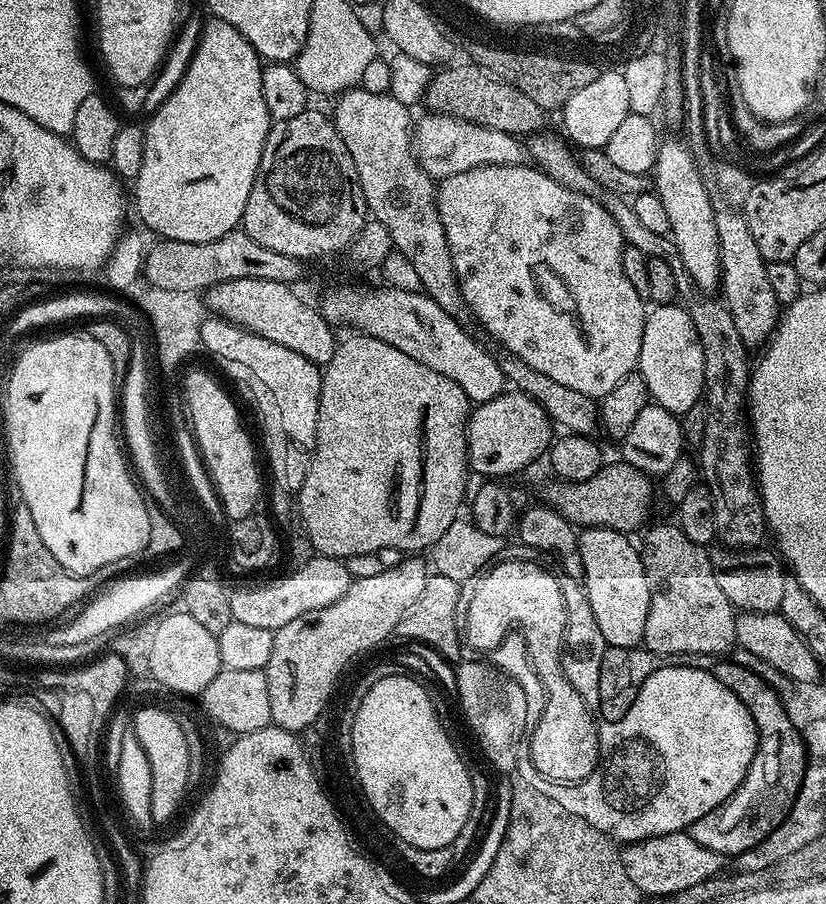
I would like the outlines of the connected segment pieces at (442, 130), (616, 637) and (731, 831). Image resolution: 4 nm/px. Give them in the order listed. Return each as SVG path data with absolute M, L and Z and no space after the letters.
M427 115L415 121L414 147L420 165L437 182L454 174L462 174L466 170L474 170L478 166L525 163L526 144L523 139L506 134L502 130L490 130L490 126L478 126L474 122L466 122L453 116Z
M585 528L579 533L580 557L584 567L584 593L590 598L594 618L602 630L602 638L610 648L639 648L646 634L646 616L650 614L650 586L644 569L641 549L631 544L629 537L613 528Z
M779 700L777 704L770 704L770 720L754 720L754 726L757 735L756 753L750 762L750 770L746 778L742 778L738 790L734 790L734 794L730 794L726 802L710 810L710 814L698 818L698 822L694 822L690 829L692 838L700 846L720 852L725 858L737 858L744 851L758 846L758 842L765 840L788 817L788 812L792 808L788 800L793 803L796 801L804 777L800 772L800 746L804 743L804 738L801 729L787 717L783 701Z

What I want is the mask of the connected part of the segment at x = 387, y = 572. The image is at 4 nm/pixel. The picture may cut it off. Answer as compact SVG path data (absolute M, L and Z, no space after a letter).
M406 558L396 568L385 568L382 574L374 574L374 578L353 580L338 602L332 602L322 610L302 614L302 618L294 618L294 622L286 622L286 626L275 629L274 651L270 653L270 662L266 669L272 724L275 727L300 734L324 704L332 680L337 681L345 675L344 667L359 652L368 652L371 648L378 647L388 635L391 637L395 633L398 622L402 622L402 614L406 614L406 610L410 610L410 606L418 602L418 597L426 587L430 568L425 564L420 558Z

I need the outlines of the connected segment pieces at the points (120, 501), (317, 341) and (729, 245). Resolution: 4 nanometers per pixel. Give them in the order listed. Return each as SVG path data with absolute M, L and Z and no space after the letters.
M85 334L79 336L56 336L53 340L40 340L32 344L21 356L15 357L15 364L9 380L9 397L6 398L12 432L12 452L9 458L12 472L16 475L20 487L20 498L26 502L30 514L34 518L34 526L38 526L38 534L42 534L42 542L46 542L46 550L54 554L56 561L77 578L88 576L107 564L116 564L127 556L136 556L144 547L149 547L154 525L148 517L148 508L136 489L137 481L130 471L121 437L118 435L118 385L115 382L114 366L111 365L110 355L100 342Z
M238 278L230 282L215 284L207 289L206 308L240 328L258 334L262 338L270 338L270 342L278 342L286 346L286 350L294 350L302 354L311 364L323 366L334 358L338 343L333 325L326 317L320 315L315 307L312 308L296 293L297 289L282 282L266 282L262 278Z
M722 206L716 208L716 216L715 216L715 224L716 229L719 234L719 248L720 248L720 270L721 270L721 290L724 290L724 294L722 294L723 301L726 303L729 311L732 313L734 322L736 322L736 328L740 334L740 338L742 338L743 342L748 348L754 348L754 346L761 347L766 344L771 337L772 333L775 332L775 328L779 321L779 317L782 312L782 306L777 302L777 298L775 297L774 290L771 289L771 283L769 280L769 272L768 272L768 263L766 260L762 258L762 254L758 251L758 244L754 241L754 236L750 231L749 222L747 216L743 214L741 211L734 211L733 207L725 206L726 208L722 208Z

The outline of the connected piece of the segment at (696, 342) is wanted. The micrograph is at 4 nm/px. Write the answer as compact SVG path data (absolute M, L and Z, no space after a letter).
M673 302L655 305L653 309L645 315L637 371L656 404L683 416L705 395L705 362L699 332L683 305Z

